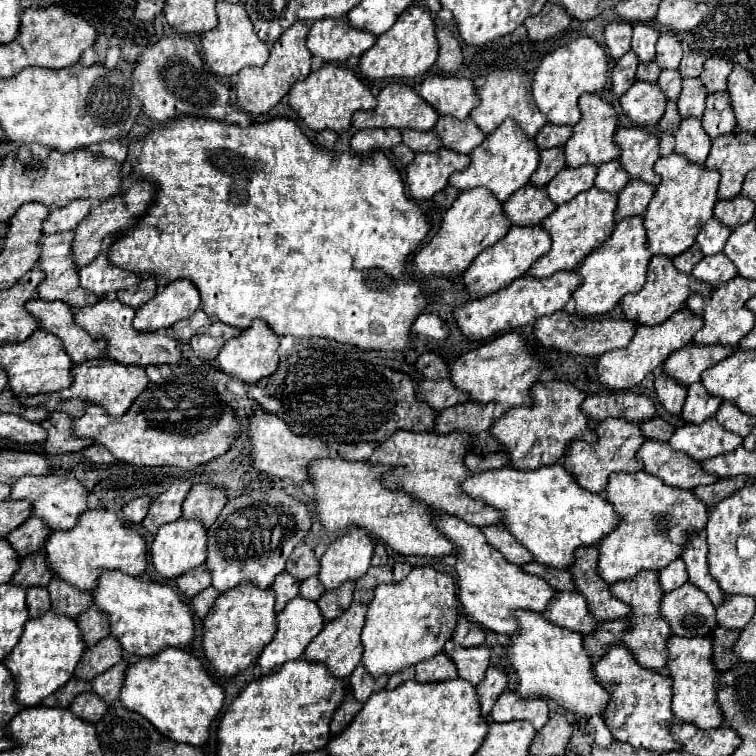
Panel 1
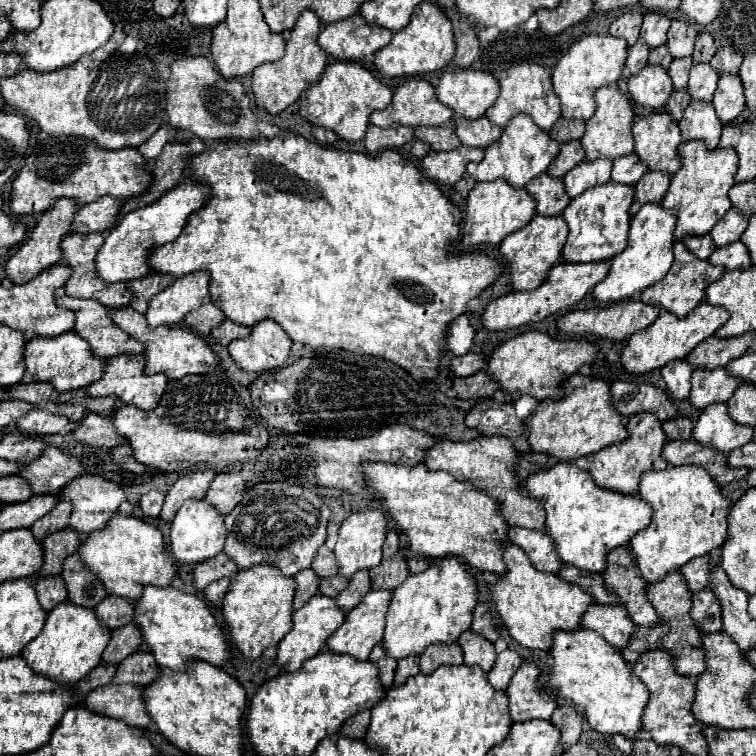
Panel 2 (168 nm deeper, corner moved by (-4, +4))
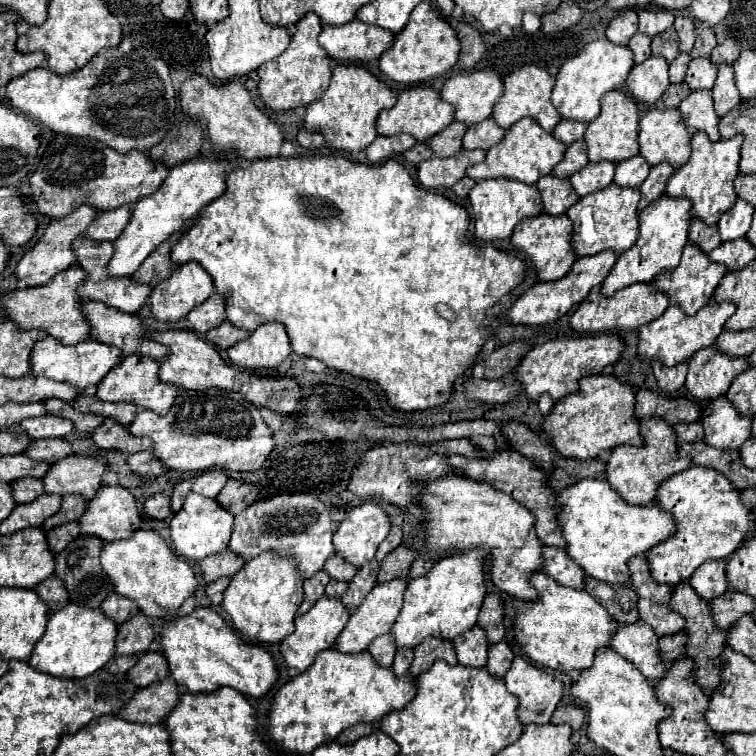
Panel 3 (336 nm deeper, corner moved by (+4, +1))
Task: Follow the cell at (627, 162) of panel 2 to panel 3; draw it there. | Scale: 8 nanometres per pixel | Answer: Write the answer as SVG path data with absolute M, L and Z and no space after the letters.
M634 156L628 158L620 164L616 164L616 176L614 176L614 184L618 186L630 186L630 188L638 188L650 172L650 164L644 162L642 156Z

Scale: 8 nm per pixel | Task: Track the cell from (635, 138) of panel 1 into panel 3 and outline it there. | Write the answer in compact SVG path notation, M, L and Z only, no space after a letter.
M652 108L640 120L640 156L650 166L660 162L684 166L692 154L690 140L692 132L678 108Z

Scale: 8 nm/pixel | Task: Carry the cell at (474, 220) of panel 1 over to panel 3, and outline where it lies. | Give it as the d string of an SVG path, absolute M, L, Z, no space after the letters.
M494 178L494 180L478 180L476 186L470 190L470 204L474 214L474 234L480 242L498 242L512 236L514 226L524 220L532 218L536 214L542 214L542 198L536 186L528 186L518 180L510 178Z

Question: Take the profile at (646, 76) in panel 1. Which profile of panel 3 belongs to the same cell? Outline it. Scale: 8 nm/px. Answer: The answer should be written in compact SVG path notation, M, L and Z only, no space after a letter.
M668 28L666 32L654 36L652 54L664 56L668 62L672 62L680 54L680 50L678 50L678 34L676 34L674 28Z

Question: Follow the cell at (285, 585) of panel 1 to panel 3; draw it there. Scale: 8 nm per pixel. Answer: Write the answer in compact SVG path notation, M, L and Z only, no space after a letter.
M324 570L318 572L316 576L304 580L304 602L298 608L298 614L306 614L324 596L324 588L328 582L330 582L330 578L328 578L328 572L324 572Z

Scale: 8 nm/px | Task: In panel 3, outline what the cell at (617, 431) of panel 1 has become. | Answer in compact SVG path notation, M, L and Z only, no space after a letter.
M648 418L642 420L642 436L646 440L644 446L620 446L614 448L608 460L608 482L610 486L628 502L638 506L648 506L656 500L656 492L664 480L670 476L686 470L690 466L690 460L678 458L678 436L674 432L674 426L668 424L662 418Z

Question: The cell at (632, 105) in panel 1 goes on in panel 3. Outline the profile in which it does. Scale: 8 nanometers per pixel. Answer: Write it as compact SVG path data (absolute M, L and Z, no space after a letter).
M650 56L632 68L626 80L626 90L640 102L656 104L668 84L668 62L662 56Z

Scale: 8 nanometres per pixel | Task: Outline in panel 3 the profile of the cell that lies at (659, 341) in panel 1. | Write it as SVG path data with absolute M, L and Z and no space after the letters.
M718 302L718 304L708 304L704 306L700 312L696 312L694 316L686 316L680 306L676 308L676 304L668 306L666 312L662 316L658 316L656 320L648 322L646 326L640 328L640 342L638 342L638 352L642 358L648 360L662 360L668 366L674 366L678 362L686 362L690 360L700 348L706 348L708 344L714 344L716 338L720 336L720 332L724 330L726 320L736 312L736 304L734 302Z

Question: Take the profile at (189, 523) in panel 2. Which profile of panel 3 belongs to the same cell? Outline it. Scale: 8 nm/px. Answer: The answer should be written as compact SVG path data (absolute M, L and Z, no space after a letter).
M188 494L180 512L170 520L170 536L174 542L174 550L178 556L186 560L202 560L210 554L218 554L228 548L230 534L234 528L234 516L226 512L214 498L206 498L200 494Z

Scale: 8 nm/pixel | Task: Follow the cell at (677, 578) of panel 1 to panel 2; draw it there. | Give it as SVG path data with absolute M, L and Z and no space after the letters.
M704 555L704 557L696 557L696 559L688 561L680 569L680 573L684 575L686 585L688 585L688 589L692 593L696 593L696 591L700 591L700 589L704 589L708 585L708 569L712 565L716 565L716 559L712 559L710 555Z

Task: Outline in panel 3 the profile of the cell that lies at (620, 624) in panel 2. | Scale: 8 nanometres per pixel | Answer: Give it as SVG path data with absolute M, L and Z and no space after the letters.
M634 622L618 628L612 638L612 648L620 656L628 658L648 680L660 680L668 670L660 658L658 636L644 622Z

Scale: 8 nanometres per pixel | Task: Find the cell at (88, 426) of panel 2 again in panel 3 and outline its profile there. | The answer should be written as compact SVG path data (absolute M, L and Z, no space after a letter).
M108 418L104 426L96 428L96 432L92 434L92 440L104 450L120 450L124 454L136 454L140 450L152 448L152 440L132 436L126 426L122 426L112 418Z

